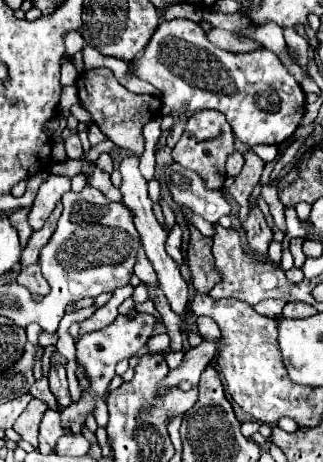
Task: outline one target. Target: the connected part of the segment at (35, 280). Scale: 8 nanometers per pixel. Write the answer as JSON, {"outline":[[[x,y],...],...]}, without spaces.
{"outline":[[[32,264],[32,266],[22,268],[22,270],[18,272],[18,276],[16,276],[16,282],[22,284],[22,286],[26,286],[32,294],[40,294],[40,296],[48,294],[48,282],[46,282],[46,278],[42,276],[38,264]]]}

